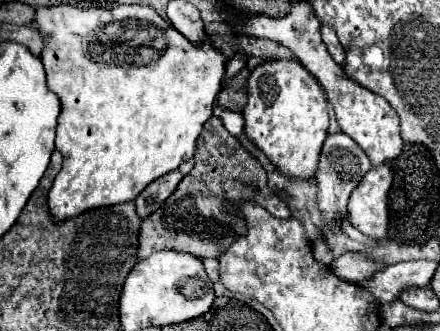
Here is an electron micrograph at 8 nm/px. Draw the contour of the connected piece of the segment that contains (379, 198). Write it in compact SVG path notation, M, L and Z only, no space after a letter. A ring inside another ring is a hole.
M387 164L371 168L353 190L347 202L349 222L365 236L383 240L387 236L387 194L393 182L393 172Z

